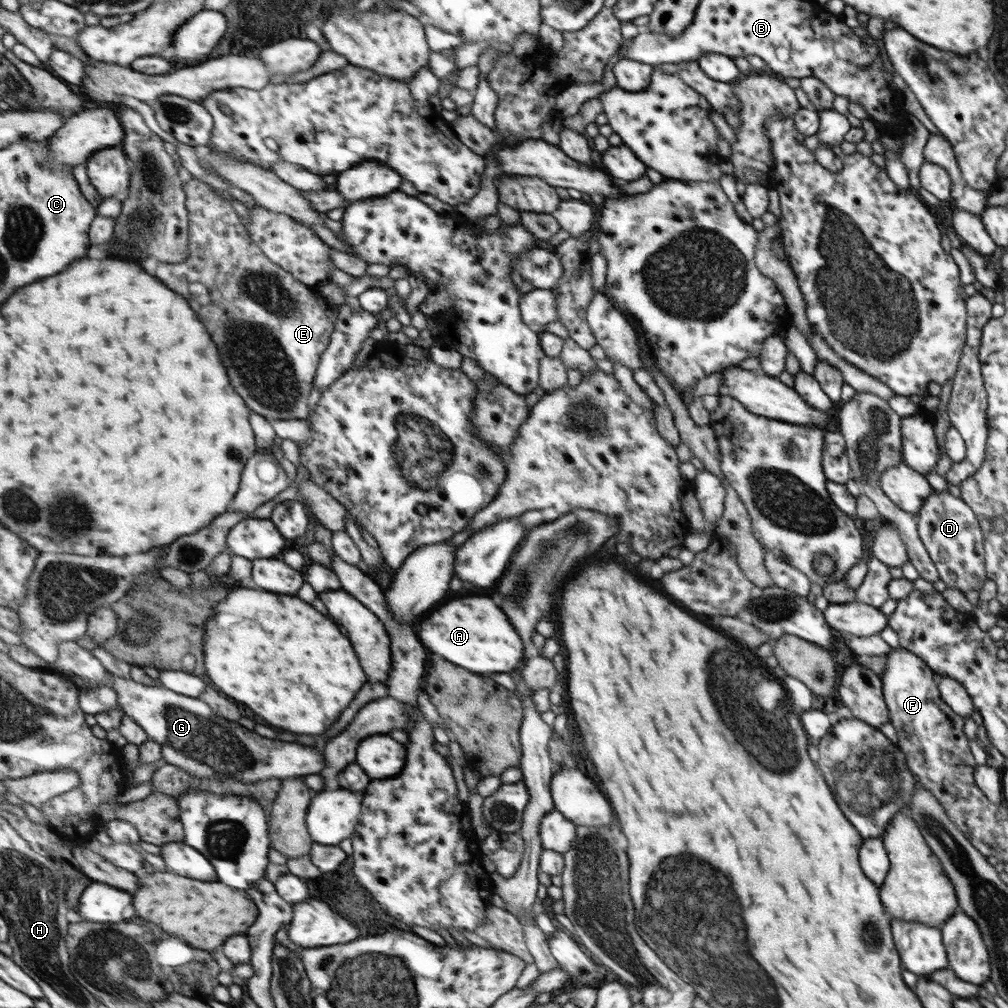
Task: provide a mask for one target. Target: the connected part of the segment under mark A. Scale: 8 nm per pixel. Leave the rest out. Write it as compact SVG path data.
M471 596L447 602L433 610L419 630L425 646L449 662L467 668L473 674L489 676L493 672L511 672L521 658L521 640L503 616L503 612L485 596Z

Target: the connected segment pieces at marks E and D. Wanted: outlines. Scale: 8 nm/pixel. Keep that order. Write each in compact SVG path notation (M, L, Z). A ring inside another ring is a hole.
M199 178L189 180L187 184L185 184L184 190L188 198L188 211L191 222L189 241L190 257L185 262L157 266L157 272L155 272L155 274L157 274L171 290L177 290L177 292L183 294L185 298L189 298L189 304L201 314L201 318L205 318L205 324L209 326L209 330L211 330L211 318L217 320L217 324L219 324L221 330L211 330L211 334L213 334L213 338L215 338L215 342L217 342L217 346L219 346L219 350L221 350L223 356L225 356L225 366L229 366L229 376L231 376L231 382L233 382L235 390L245 398L245 402L248 403L253 411L270 420L295 420L297 418L299 420L307 420L312 413L311 408L309 408L311 388L313 388L314 382L316 381L317 369L319 368L321 357L332 342L332 334L335 332L335 322L337 318L332 321L332 319L329 318L329 314L327 314L327 310L319 306L319 300L317 300L317 296L313 294L316 287L310 287L302 283L300 279L295 278L291 272L285 270L284 267L279 266L276 262L273 262L264 253L264 250L261 250L261 247L251 238L250 233L248 233L246 227L243 226L243 222L241 222L239 214L235 212L235 208L233 208L233 204L231 204L230 200L223 199L217 195L217 193L213 192L213 190L209 190L207 183L201 181ZM195 282L203 284L209 292L210 302L205 306L199 304L197 296L191 292L191 284L195 284Z
M936 492L924 501L923 508L915 516L917 536L928 553L941 579L949 589L962 594L981 590L987 576L984 571L982 534L973 511L961 500L949 493Z

